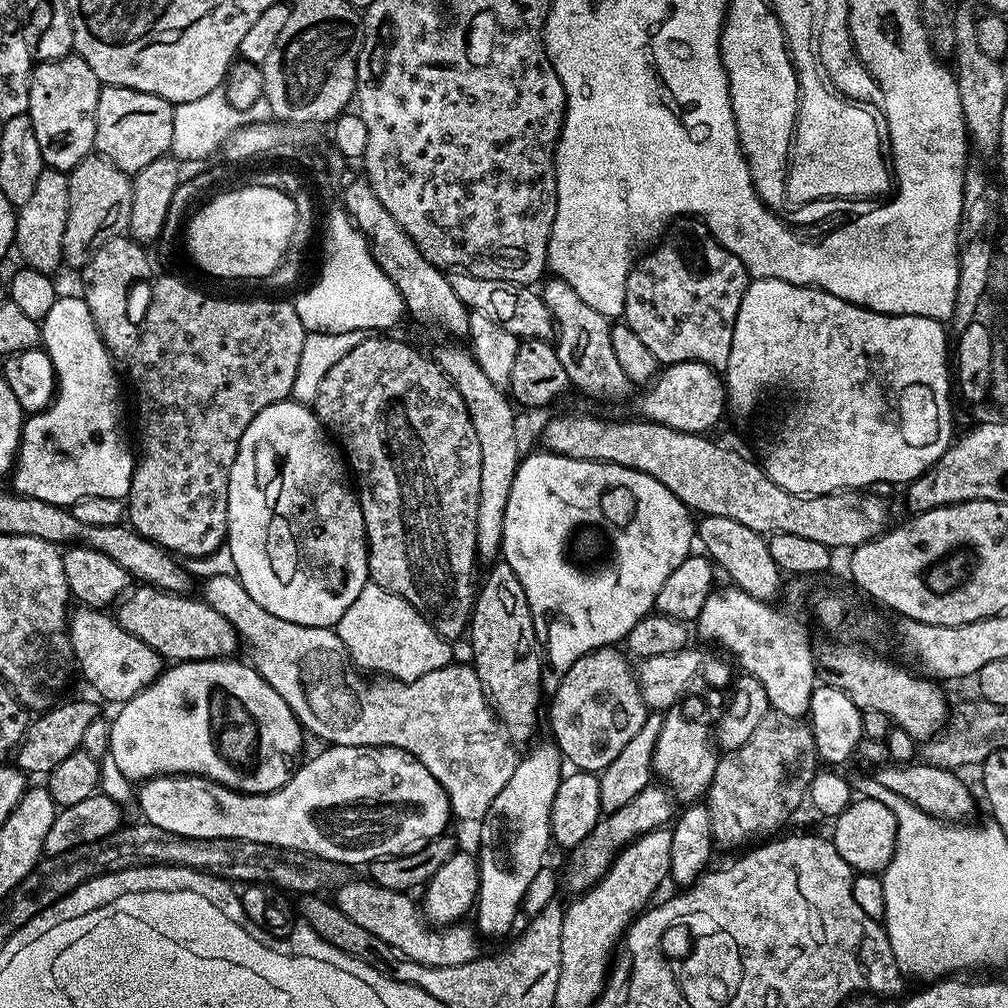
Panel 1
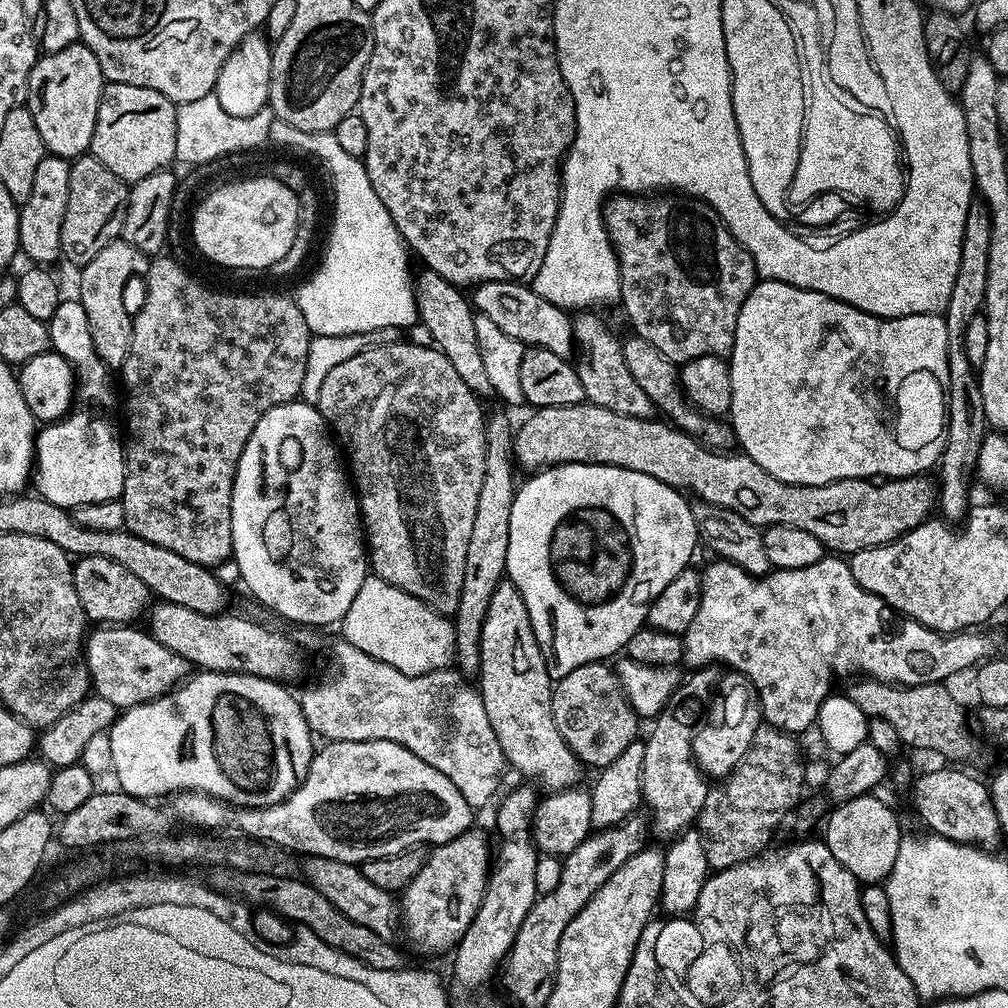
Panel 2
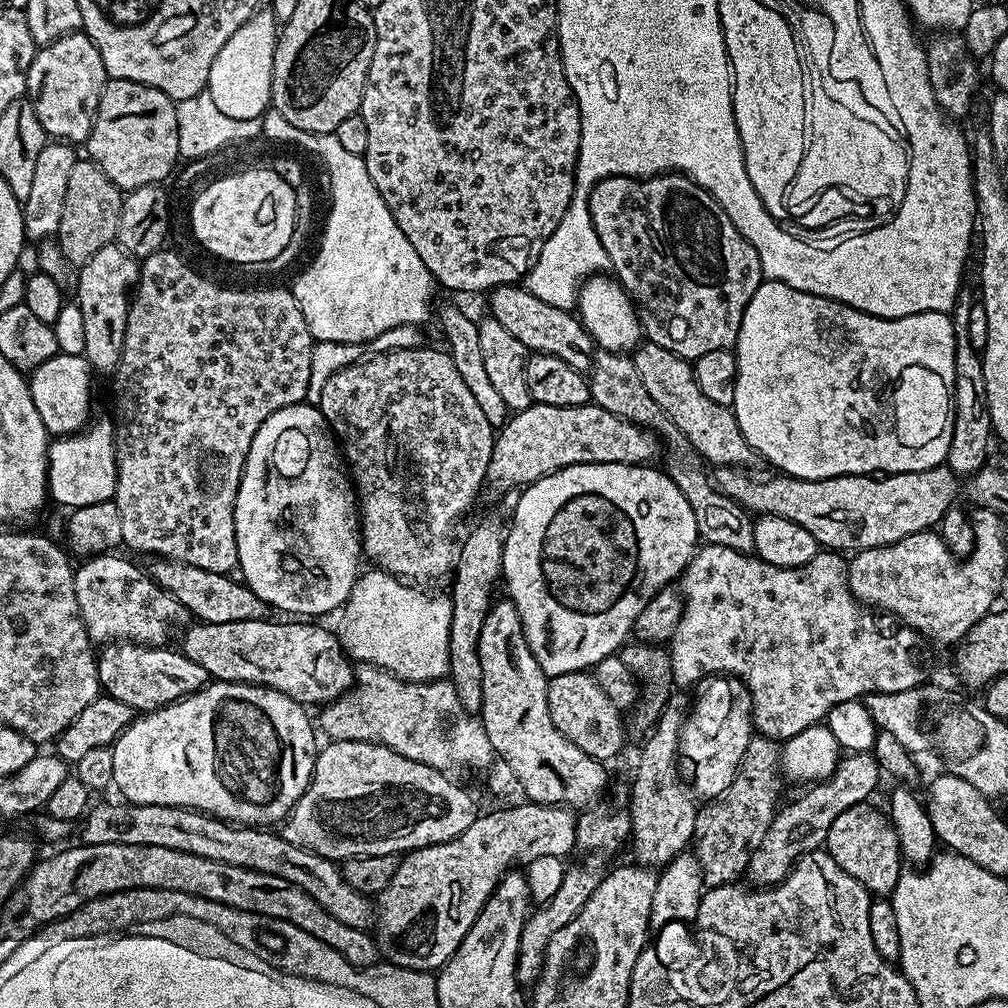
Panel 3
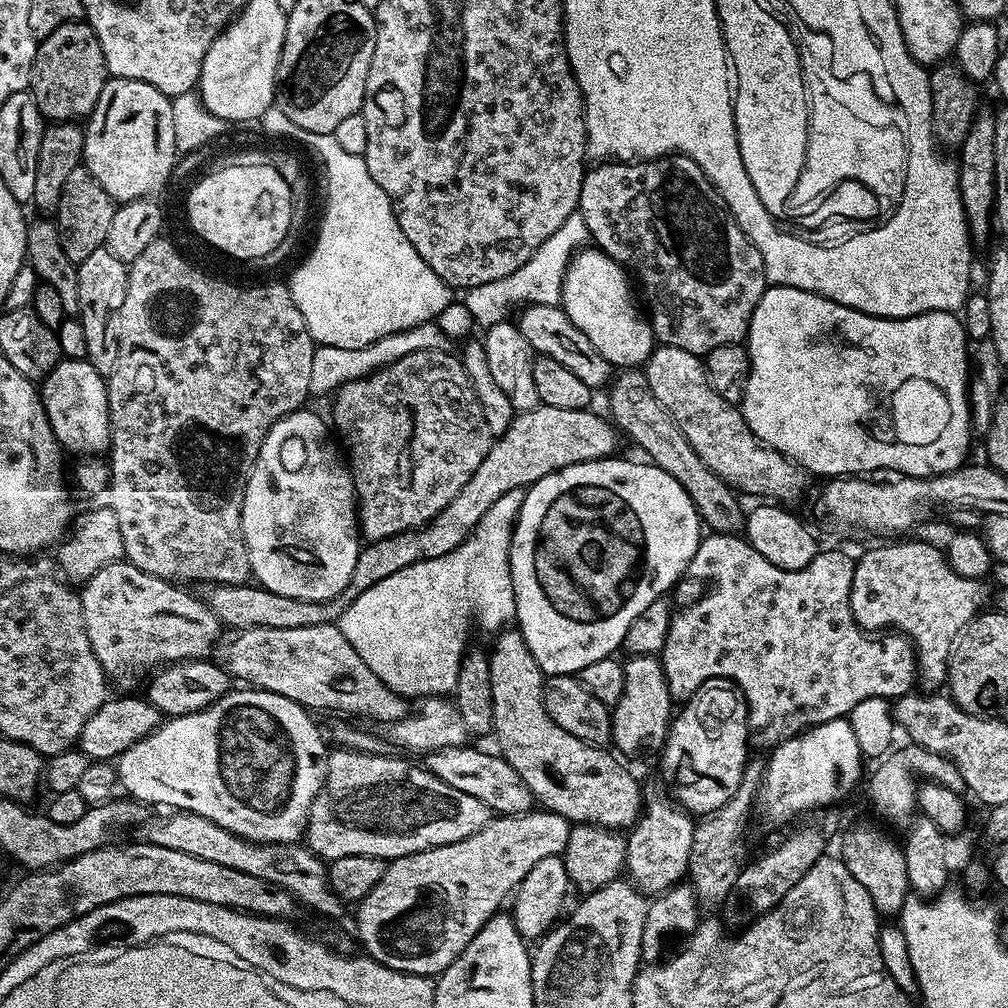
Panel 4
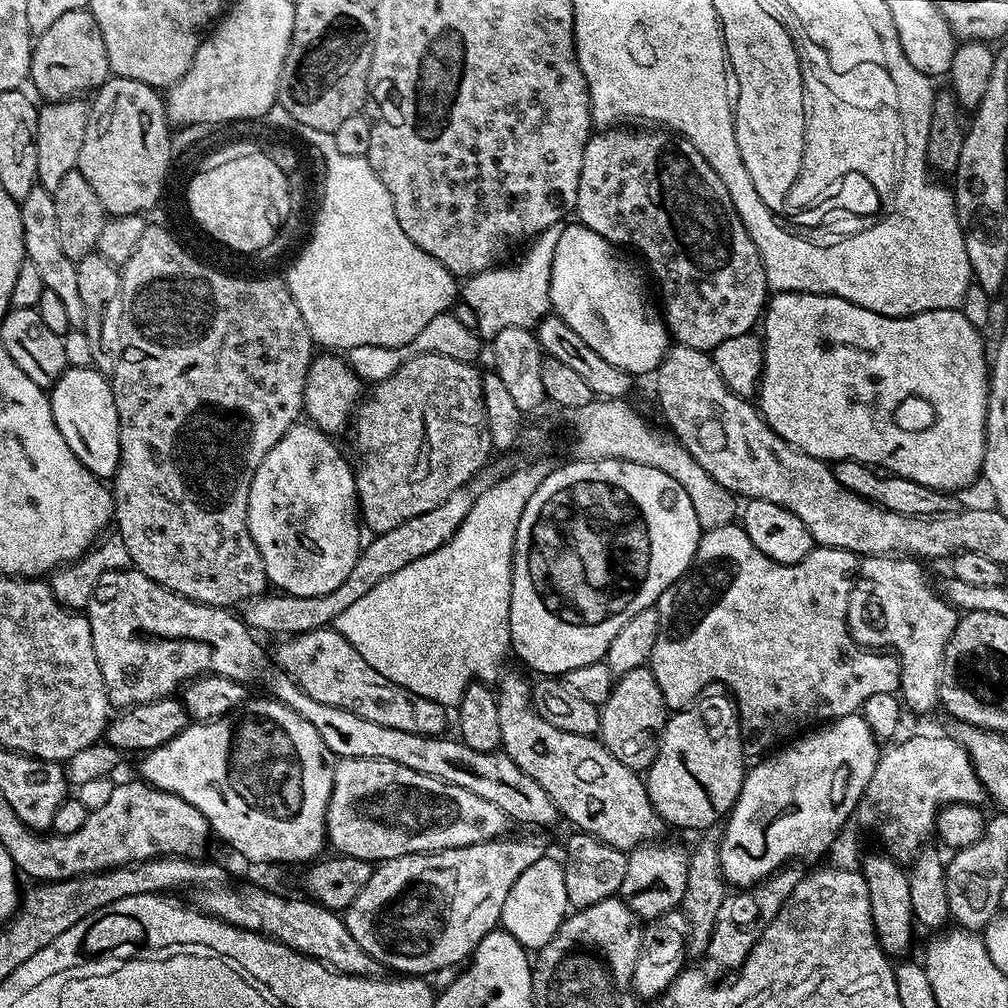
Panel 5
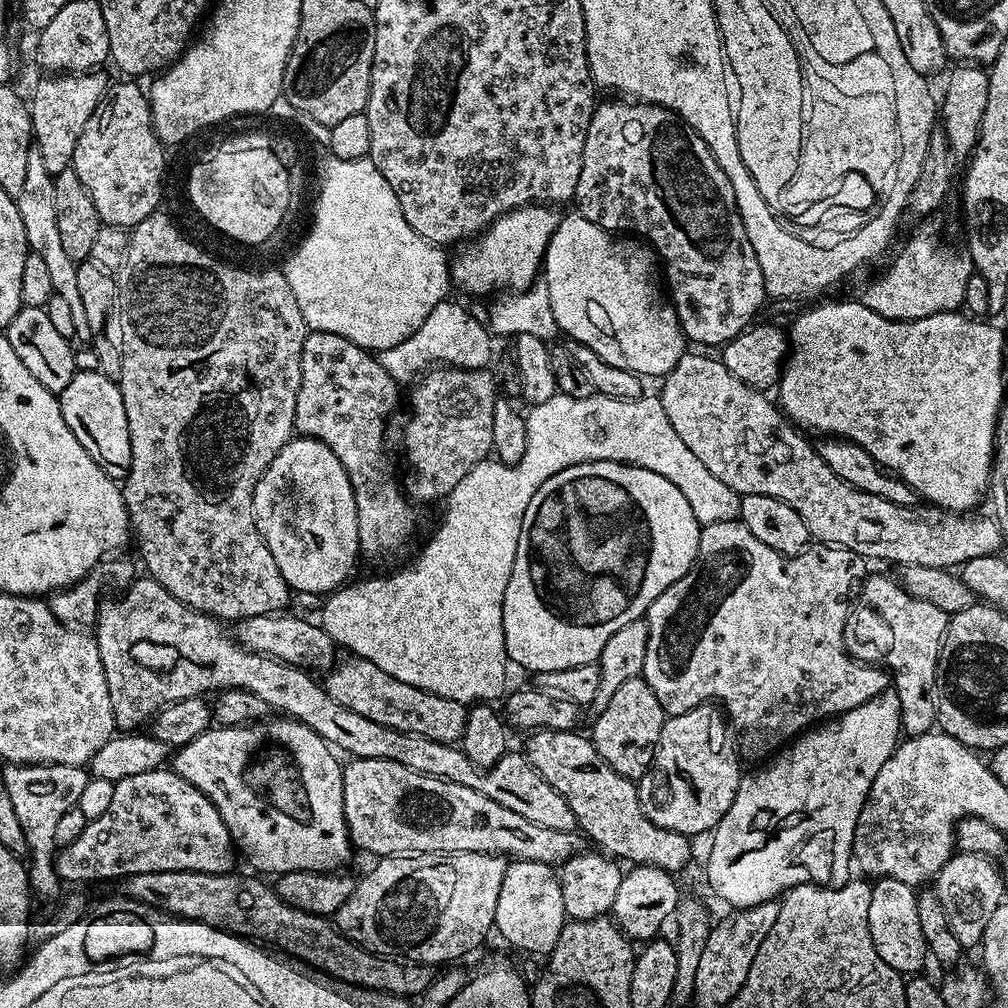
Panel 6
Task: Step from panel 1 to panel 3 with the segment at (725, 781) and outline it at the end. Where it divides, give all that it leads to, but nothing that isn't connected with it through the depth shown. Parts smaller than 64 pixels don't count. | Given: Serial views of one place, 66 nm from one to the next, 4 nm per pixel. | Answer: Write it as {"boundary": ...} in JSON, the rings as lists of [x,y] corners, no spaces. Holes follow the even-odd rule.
{"boundary":[[[753,735],[730,786],[726,786],[722,794],[699,805],[696,813],[694,853],[701,863],[704,883],[708,888],[739,881],[739,876],[743,877],[747,873],[754,850],[762,846],[762,838],[766,838],[766,830],[770,830],[770,822],[774,822],[782,804],[781,753],[782,748],[777,741],[769,736]]]}

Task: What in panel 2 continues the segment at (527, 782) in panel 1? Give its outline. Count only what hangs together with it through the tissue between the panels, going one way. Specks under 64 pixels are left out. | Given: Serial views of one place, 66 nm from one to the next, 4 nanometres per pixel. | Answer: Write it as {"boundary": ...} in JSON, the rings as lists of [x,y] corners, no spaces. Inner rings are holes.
{"boundary":[[[516,788],[500,804],[496,812],[496,832],[501,836],[500,845],[495,845],[494,859],[490,864],[488,885],[478,914],[470,922],[466,934],[454,949],[456,961],[452,964],[452,976],[464,992],[480,988],[488,979],[497,975],[503,965],[514,938],[518,938],[518,926],[530,914],[536,901],[537,890],[534,870],[538,859],[538,849],[532,838],[532,815],[536,813],[538,796],[528,788]]]}

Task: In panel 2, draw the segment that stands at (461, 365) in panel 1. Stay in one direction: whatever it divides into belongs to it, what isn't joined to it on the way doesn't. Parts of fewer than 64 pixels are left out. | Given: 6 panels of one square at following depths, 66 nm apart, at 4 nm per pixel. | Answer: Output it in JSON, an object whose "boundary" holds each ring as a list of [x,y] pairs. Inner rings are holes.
{"boundary":[[[496,412],[486,420],[486,474],[482,474],[482,491],[478,494],[478,510],[474,510],[474,527],[470,529],[470,543],[466,546],[466,574],[462,574],[462,594],[454,617],[456,629],[455,667],[461,676],[472,678],[480,671],[480,639],[482,622],[490,608],[494,590],[505,579],[506,550],[510,550],[510,510],[518,480],[512,477],[514,457],[512,437],[514,424],[504,412]]]}

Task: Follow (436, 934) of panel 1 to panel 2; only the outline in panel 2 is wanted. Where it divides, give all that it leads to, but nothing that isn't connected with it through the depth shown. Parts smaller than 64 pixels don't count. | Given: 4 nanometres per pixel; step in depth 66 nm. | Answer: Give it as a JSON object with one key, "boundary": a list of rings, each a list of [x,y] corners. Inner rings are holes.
{"boundary":[[[308,856],[305,861],[305,864],[304,861],[302,864],[303,879],[312,884],[314,890],[318,890],[318,894],[324,895],[329,902],[334,902],[334,906],[342,910],[346,918],[359,922],[361,926],[370,926],[374,934],[387,940],[392,940],[395,932],[397,935],[402,921],[398,900],[393,893],[374,886],[374,882],[370,882],[370,878],[366,878],[363,871],[355,864],[338,862],[334,858],[322,858],[321,856]]]}

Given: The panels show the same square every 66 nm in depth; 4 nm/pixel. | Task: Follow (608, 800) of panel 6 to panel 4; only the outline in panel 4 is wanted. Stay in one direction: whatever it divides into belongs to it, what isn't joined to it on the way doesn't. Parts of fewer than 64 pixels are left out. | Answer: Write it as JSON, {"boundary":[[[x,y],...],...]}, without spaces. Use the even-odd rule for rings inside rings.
{"boundary":[[[508,631],[497,635],[501,636],[488,656],[490,690],[494,690],[492,732],[499,755],[518,770],[518,778],[526,782],[533,799],[545,811],[558,813],[572,824],[597,824],[612,831],[631,829],[643,811],[644,792],[637,780],[611,751],[566,734],[548,717],[544,708],[546,677],[519,631]]]}

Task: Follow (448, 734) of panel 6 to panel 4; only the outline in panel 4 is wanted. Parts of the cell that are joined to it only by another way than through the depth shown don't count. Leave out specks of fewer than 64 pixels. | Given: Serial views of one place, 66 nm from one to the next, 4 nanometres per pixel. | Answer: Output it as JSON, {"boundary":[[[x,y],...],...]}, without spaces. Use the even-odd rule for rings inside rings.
{"boundary":[[[335,623],[294,626],[294,630],[242,628],[233,636],[236,637],[229,644],[219,645],[218,663],[229,676],[244,680],[240,682],[245,685],[261,692],[282,694],[309,710],[325,708],[336,712],[332,714],[369,716],[372,720],[382,720],[386,726],[410,715],[409,701],[390,690],[377,669],[362,662],[358,650],[346,642],[346,634]]]}

